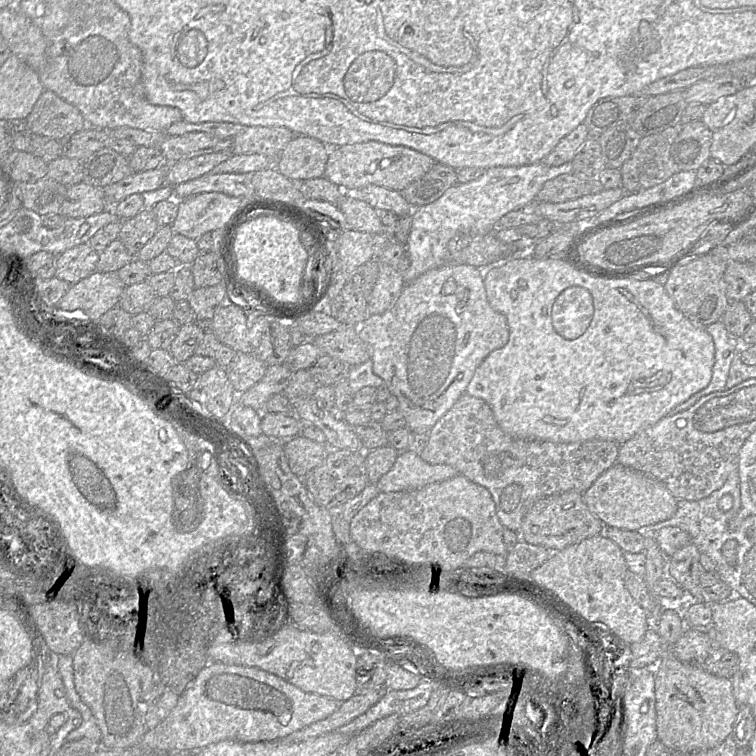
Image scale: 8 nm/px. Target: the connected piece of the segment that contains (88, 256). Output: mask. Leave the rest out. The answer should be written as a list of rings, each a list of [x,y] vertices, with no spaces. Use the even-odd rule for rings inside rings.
[[[87,243],[72,247],[55,258],[55,277],[75,284],[96,271],[99,254]]]

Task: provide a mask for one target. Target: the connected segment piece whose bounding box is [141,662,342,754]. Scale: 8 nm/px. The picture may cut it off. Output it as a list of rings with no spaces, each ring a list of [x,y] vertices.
[[[210,662],[179,695],[170,714],[147,731],[141,748],[154,754],[192,752],[220,741],[281,739],[334,713],[342,702],[304,692],[260,668]]]

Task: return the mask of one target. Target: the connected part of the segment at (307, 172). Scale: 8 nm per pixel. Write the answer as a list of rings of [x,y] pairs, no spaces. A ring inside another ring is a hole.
[[[295,136],[283,149],[274,167],[292,181],[324,176],[329,148],[309,136]]]

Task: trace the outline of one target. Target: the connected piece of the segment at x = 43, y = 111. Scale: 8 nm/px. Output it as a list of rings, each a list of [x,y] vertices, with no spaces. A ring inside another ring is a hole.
[[[44,90],[26,118],[33,134],[61,141],[87,127],[80,111],[50,90]]]

